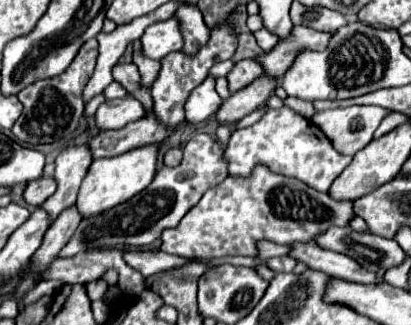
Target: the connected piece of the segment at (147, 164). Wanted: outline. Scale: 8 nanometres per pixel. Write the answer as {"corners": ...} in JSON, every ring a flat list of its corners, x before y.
{"corners":[[145,145,145,147,135,147,133,151,115,155,115,157,105,157,105,159,95,159,89,167,87,177,83,179,83,187,79,189,79,199,77,207,83,217,89,217,93,213,107,211,133,195,141,193,147,189,155,177,155,167,157,167,157,155,159,147,157,145]]}

